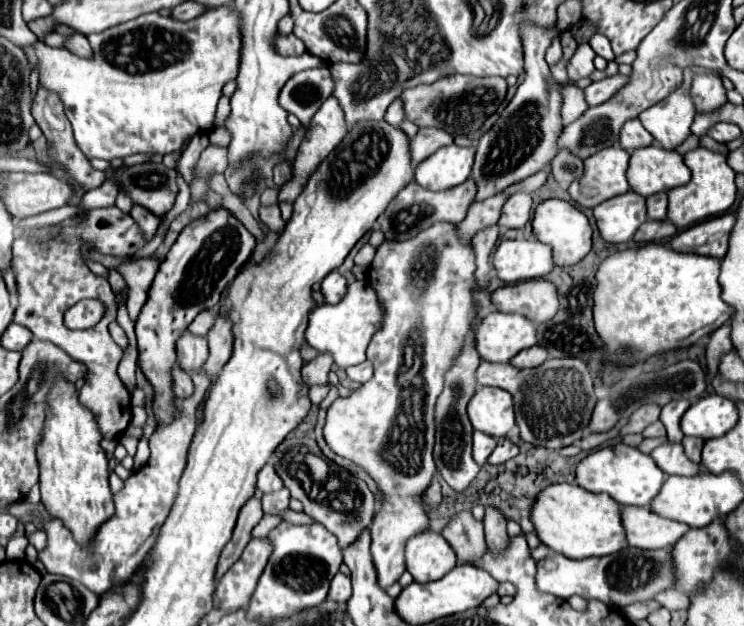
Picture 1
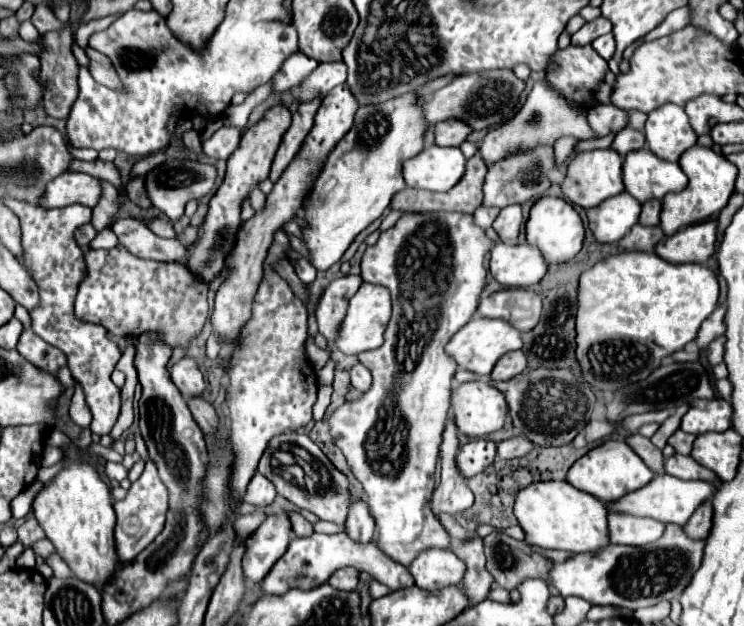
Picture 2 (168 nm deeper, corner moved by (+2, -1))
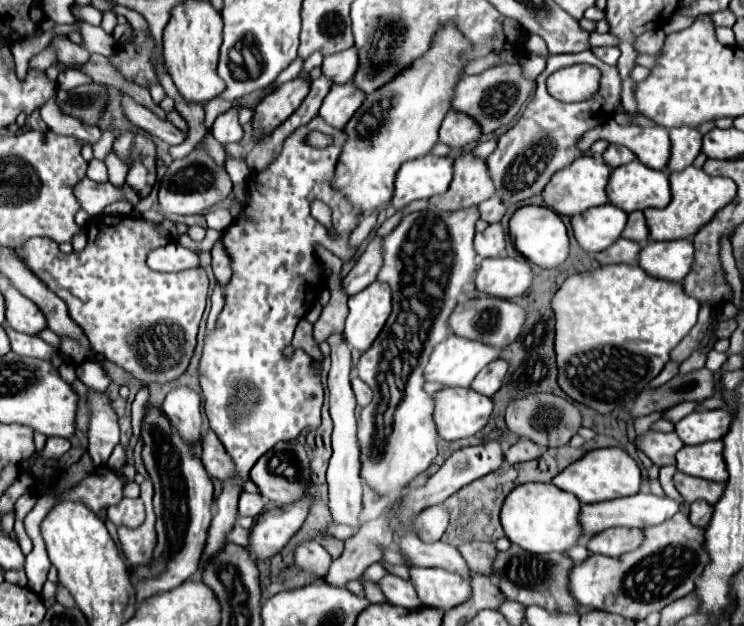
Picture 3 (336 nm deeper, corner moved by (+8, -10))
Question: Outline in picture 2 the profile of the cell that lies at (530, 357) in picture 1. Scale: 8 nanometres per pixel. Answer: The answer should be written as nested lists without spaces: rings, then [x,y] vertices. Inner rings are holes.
[[[514,351],[514,353],[506,353],[506,357],[498,359],[498,365],[490,373],[490,377],[494,377],[494,381],[508,381],[510,377],[516,377],[518,373],[522,373],[524,369],[526,369],[524,353]]]

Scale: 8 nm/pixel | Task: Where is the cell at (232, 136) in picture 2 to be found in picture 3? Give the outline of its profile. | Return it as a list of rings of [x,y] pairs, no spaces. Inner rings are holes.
[[[236,106],[232,110],[228,110],[226,114],[220,114],[212,126],[212,136],[222,144],[230,144],[230,142],[238,142],[242,138],[242,126],[238,124],[238,116],[236,116]]]

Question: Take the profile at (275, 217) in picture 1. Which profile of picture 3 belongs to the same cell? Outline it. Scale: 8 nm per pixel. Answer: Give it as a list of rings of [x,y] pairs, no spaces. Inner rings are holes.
[[[226,156],[226,172],[230,174],[230,180],[234,184],[244,184],[250,176],[250,170],[248,170],[244,160],[232,160],[228,156]]]

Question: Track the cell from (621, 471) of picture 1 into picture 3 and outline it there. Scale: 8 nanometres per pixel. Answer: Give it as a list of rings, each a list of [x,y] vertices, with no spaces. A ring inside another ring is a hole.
[[[600,448],[588,452],[580,458],[580,462],[574,462],[566,470],[562,470],[562,474],[552,480],[552,484],[564,492],[572,492],[582,504],[596,504],[636,494],[640,490],[640,468],[626,450]]]

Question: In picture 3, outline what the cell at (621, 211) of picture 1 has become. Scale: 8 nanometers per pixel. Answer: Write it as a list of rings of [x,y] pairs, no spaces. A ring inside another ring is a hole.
[[[602,204],[574,216],[572,230],[582,250],[602,252],[620,238],[626,220],[628,214],[622,208],[614,204]]]

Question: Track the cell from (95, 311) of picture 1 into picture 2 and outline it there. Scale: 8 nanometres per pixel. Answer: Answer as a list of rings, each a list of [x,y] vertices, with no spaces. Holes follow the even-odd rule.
[[[116,245],[108,251],[92,249],[86,257],[86,281],[78,287],[76,317],[100,323],[116,337],[134,337],[158,333],[170,349],[188,349],[190,341],[200,335],[208,317],[208,285],[194,281],[194,273],[182,263],[158,263],[134,257]]]

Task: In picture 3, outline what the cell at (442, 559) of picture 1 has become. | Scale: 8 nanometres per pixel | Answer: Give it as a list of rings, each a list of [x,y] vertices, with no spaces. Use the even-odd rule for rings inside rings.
[[[416,568],[410,570],[410,580],[424,606],[450,610],[468,598],[470,582],[460,574],[442,568]]]

